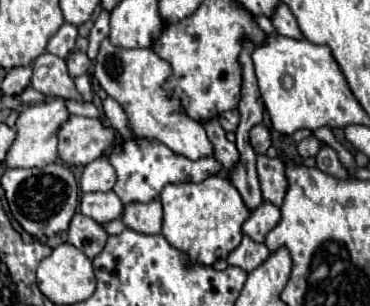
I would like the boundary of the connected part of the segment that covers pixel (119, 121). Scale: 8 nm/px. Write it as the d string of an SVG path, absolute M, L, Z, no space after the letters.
M106 97L106 99L102 101L102 105L104 105L104 115L108 117L108 121L110 121L114 127L118 127L120 135L122 135L124 139L132 137L132 133L128 133L128 125L124 125L124 111L120 109L120 105L116 105L116 101L112 101L112 97Z

